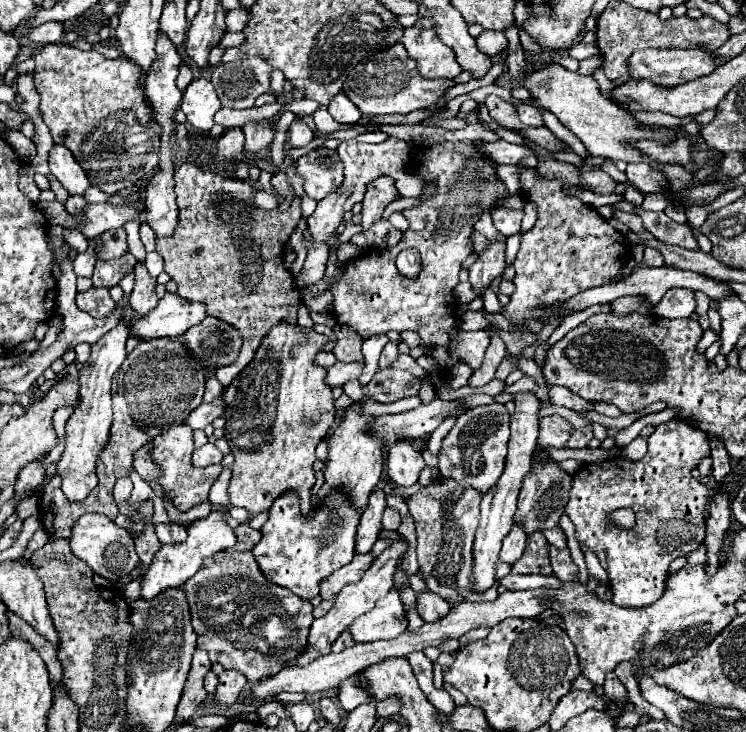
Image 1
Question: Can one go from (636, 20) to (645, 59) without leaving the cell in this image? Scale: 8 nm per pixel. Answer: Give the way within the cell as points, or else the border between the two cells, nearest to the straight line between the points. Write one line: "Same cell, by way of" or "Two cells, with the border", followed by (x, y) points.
Two cells, with the border (626, 71), (628, 69), (628, 58), (632, 56), (632, 54), (636, 52), (636, 50), (670, 48), (690, 49), (700, 47), (702, 50), (715, 53)

